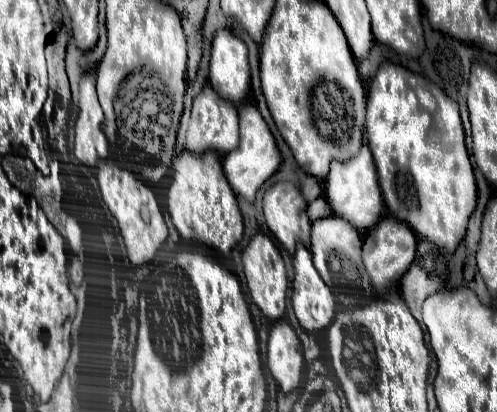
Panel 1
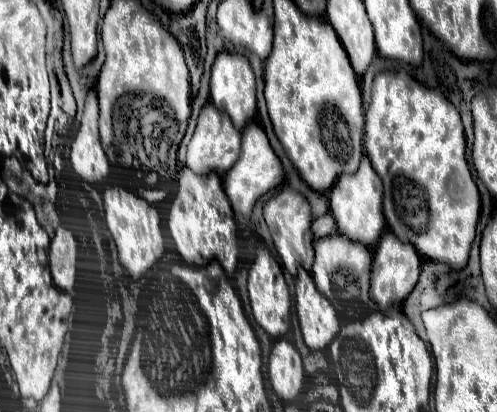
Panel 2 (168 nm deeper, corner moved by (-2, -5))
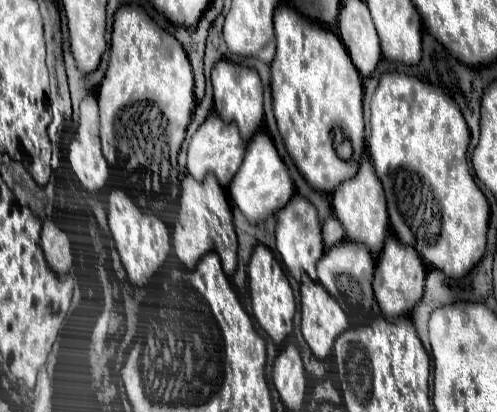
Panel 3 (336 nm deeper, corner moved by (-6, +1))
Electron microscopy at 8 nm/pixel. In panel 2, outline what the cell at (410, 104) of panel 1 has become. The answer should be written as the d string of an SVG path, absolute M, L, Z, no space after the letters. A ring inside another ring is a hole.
M380 72L374 78L374 84L372 84L372 102L370 102L370 108L366 110L364 138L366 138L364 140L366 154L368 154L376 174L382 178L382 184L384 184L384 214L386 214L386 222L388 222L390 230L398 238L402 238L402 242L414 242L414 248L422 256L426 256L430 260L436 260L436 262L444 262L444 264L448 264L454 270L462 270L466 266L466 262L468 262L468 254L470 254L472 242L476 238L476 224L478 224L478 216L480 216L480 194L478 194L478 188L476 188L476 184L472 180L472 174L470 174L470 168L468 168L468 162L466 162L464 128L462 128L462 120L460 120L460 114L454 108L454 104L448 102L436 90L430 90L430 88L418 84L408 72Z

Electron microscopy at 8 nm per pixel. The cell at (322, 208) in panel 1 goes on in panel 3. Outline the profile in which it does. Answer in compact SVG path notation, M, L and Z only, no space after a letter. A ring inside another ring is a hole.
M334 214L324 222L322 238L324 238L324 246L326 248L330 248L330 246L334 246L334 244L344 240L344 228L342 228L342 224L338 224L338 218Z

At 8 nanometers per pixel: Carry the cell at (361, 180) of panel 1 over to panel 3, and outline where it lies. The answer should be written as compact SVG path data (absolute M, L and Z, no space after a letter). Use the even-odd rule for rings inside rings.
M368 160L360 164L358 174L354 178L342 182L336 188L336 192L332 194L332 206L334 206L334 214L344 226L346 238L364 244L366 248L370 248L372 256L378 256L378 252L382 250L386 232L388 232L388 212L386 212L386 198L384 198L382 182L378 180L374 166Z

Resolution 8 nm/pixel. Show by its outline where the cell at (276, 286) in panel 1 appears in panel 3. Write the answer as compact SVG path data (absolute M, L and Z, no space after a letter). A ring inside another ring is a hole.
M258 244L254 248L250 264L248 264L248 278L250 278L250 298L252 298L254 318L276 344L282 344L284 338L292 332L292 318L296 312L296 302L294 302L294 292L290 288L290 282L284 276L280 262L274 258L268 246Z

